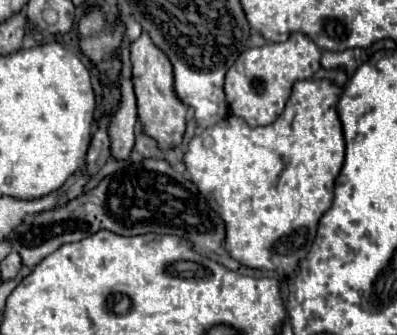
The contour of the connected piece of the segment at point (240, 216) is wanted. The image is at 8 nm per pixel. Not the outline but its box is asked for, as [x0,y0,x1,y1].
[185,80,345,276]

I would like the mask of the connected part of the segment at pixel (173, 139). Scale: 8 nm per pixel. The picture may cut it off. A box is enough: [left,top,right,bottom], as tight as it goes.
[131,32,185,150]

